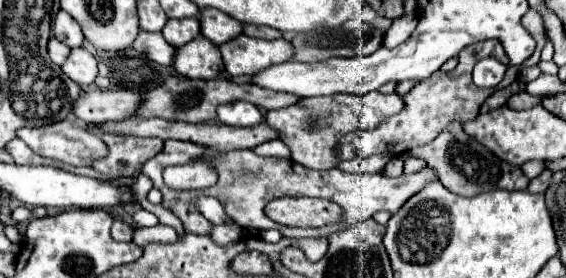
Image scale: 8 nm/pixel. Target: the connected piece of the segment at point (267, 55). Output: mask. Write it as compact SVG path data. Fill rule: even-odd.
M245 34L225 42L219 46L223 54L225 70L231 76L241 74L257 74L257 70L269 68L273 64L281 64L293 58L295 48L291 42L279 38L279 40L257 40L249 38Z

